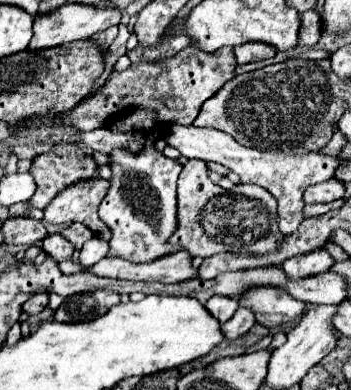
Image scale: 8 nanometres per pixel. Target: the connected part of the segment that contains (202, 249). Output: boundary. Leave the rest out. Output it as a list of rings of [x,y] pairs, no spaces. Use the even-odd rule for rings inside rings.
[[[191,159],[183,165],[177,187],[177,231],[171,235],[169,243],[185,249],[191,257],[207,259],[217,253],[275,253],[285,241],[285,235],[279,231],[275,197],[257,185],[239,183],[235,189],[227,191],[209,179],[205,161]]]

